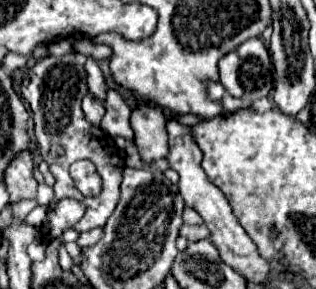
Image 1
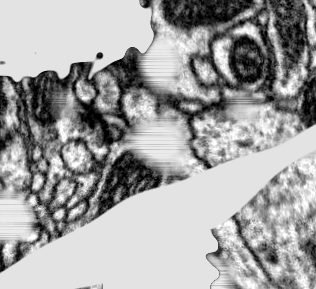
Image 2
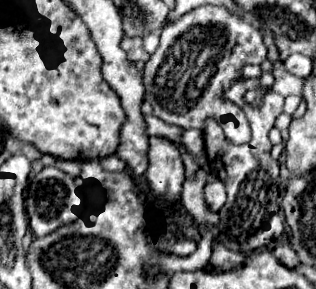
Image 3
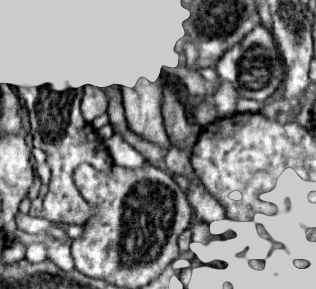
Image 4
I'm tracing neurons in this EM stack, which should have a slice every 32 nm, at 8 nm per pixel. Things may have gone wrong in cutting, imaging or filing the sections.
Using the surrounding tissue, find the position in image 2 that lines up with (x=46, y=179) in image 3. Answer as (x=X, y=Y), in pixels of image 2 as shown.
(x=256, y=77)

